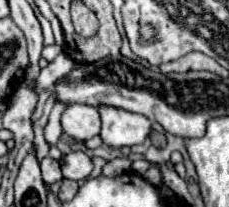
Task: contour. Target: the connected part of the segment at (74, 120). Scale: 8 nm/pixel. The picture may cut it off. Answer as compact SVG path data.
M70 105L62 115L62 129L76 141L92 139L100 133L100 113L90 105Z

